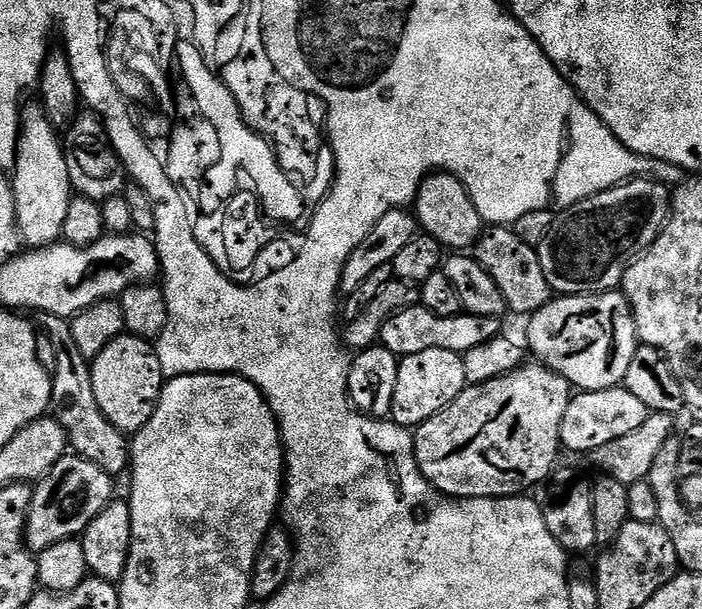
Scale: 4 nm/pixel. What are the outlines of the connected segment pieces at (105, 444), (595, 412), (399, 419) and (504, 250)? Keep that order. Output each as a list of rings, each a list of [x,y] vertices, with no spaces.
[[[43,314],[39,317],[39,327],[49,336],[54,344],[55,369],[50,373],[52,377],[51,415],[62,426],[68,439],[68,447],[75,455],[84,460],[94,462],[106,474],[113,478],[127,473],[130,468],[130,440],[123,432],[119,432],[112,423],[105,418],[98,402],[94,398],[94,382],[92,381],[92,366],[78,351],[74,342],[74,330],[71,323],[63,316]]]
[[[623,386],[593,392],[577,391],[566,406],[566,418],[562,418],[560,442],[567,451],[569,448],[572,452],[590,454],[598,450],[598,446],[606,446],[606,442],[614,442],[614,438],[623,438],[625,434],[638,430],[638,426],[646,422],[648,415],[650,413],[645,404],[639,398],[634,398],[634,394],[630,394],[630,390],[626,390]]]
[[[422,350],[419,354],[399,357],[398,382],[394,386],[391,421],[409,430],[425,424],[434,414],[446,410],[458,394],[469,387],[461,353],[454,350]]]
[[[492,226],[481,235],[476,242],[474,255],[477,262],[494,278],[498,290],[502,290],[502,298],[506,298],[508,312],[517,312],[521,318],[527,318],[533,312],[542,310],[553,298],[550,282],[546,282],[546,274],[542,270],[539,251],[531,248],[518,234],[508,226]]]

